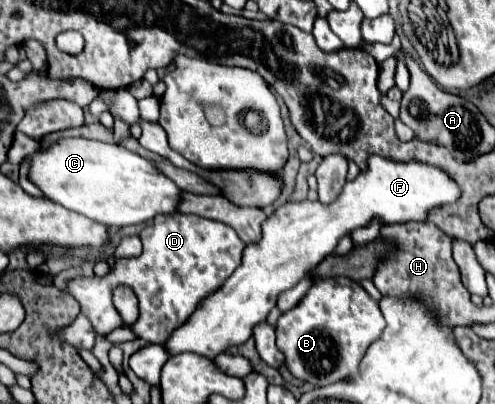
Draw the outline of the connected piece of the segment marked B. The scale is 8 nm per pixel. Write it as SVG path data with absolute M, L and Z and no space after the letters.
M324 278L314 282L314 286L308 290L308 294L300 300L298 306L284 312L278 318L276 324L276 344L286 356L286 368L290 374L302 382L312 384L314 388L328 386L334 382L340 382L352 374L358 374L358 364L366 352L366 348L382 334L386 322L378 308L378 304L366 294L366 290L356 282L350 282L350 286L338 286L334 278Z

